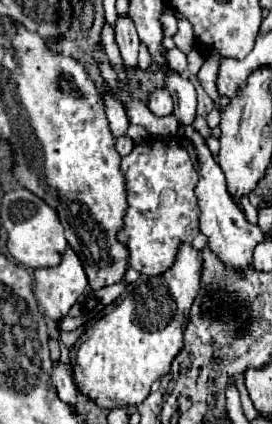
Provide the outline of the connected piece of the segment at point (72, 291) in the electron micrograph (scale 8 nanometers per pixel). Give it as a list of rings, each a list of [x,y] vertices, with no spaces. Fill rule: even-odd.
[[[66,248],[62,262],[54,268],[34,271],[34,296],[52,320],[62,320],[74,302],[88,290],[88,280],[74,250]]]

